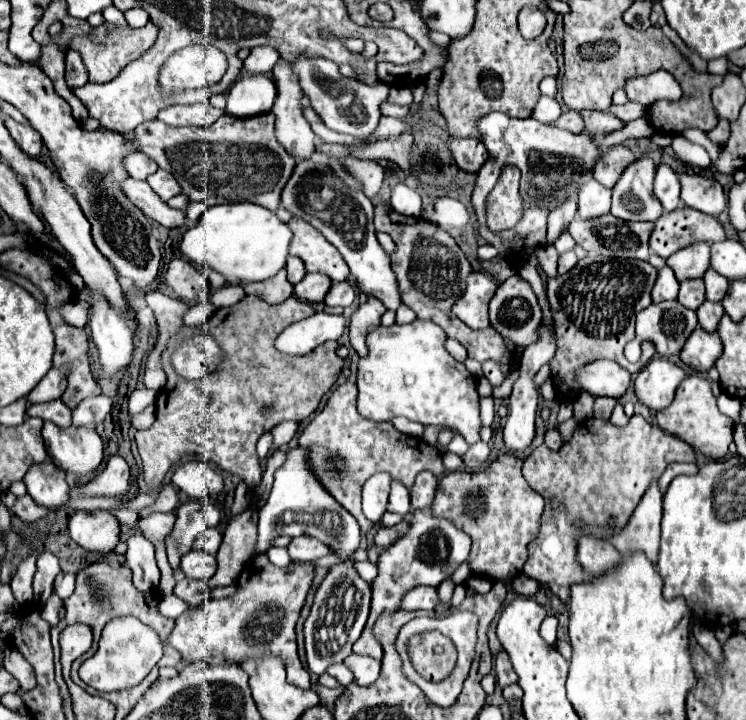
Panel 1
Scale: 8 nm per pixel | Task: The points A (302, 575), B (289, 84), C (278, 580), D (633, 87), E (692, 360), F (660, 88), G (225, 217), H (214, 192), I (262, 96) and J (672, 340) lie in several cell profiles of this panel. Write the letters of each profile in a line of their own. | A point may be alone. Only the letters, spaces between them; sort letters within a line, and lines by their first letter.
A C
B
D F
E
G
H
I
J

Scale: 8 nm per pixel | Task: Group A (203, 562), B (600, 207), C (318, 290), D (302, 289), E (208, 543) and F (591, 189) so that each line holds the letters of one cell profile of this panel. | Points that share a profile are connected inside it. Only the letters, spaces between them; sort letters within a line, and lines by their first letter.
A
B F
C D
E

